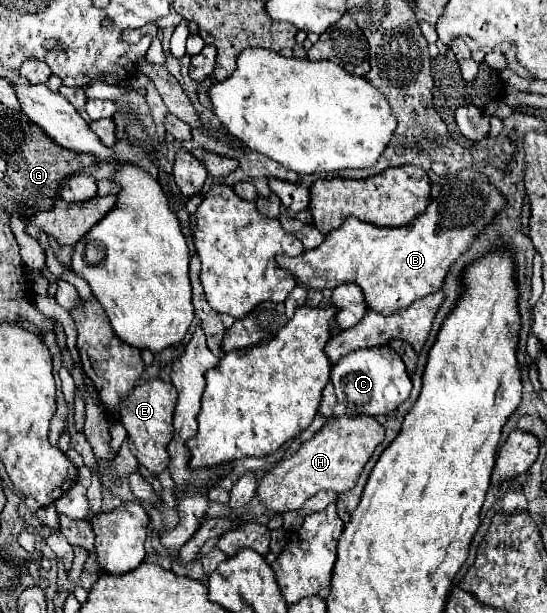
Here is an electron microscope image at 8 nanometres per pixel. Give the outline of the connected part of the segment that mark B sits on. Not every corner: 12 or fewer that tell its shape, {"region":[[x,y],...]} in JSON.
{"region":[[463,169],[409,225],[351,217],[277,255],[303,287],[347,281],[391,315],[439,291],[505,207]]}

